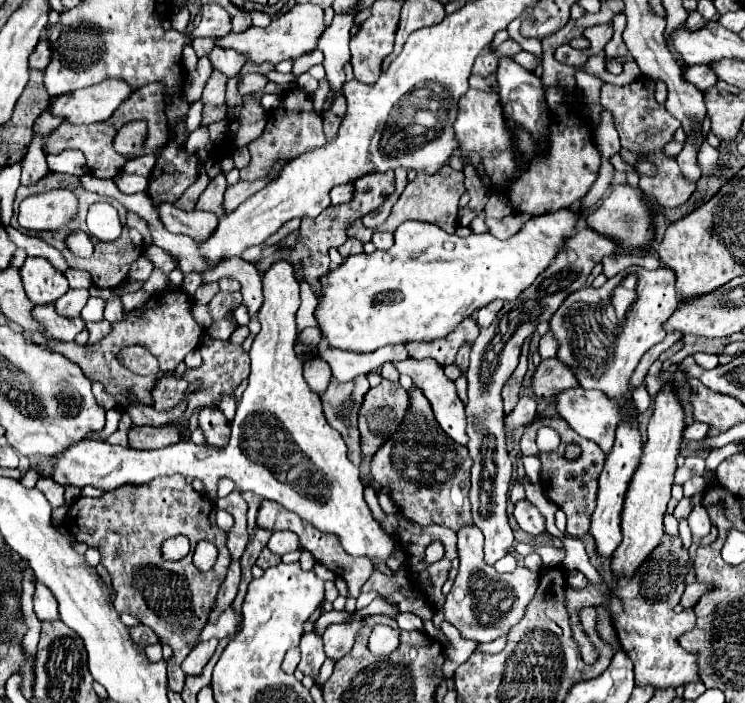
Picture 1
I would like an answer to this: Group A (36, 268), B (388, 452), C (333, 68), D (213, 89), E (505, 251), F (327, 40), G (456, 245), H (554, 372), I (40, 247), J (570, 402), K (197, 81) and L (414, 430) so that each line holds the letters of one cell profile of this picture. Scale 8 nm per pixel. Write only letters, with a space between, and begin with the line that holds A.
A
B L
C F
D
E G
H
I
J
K

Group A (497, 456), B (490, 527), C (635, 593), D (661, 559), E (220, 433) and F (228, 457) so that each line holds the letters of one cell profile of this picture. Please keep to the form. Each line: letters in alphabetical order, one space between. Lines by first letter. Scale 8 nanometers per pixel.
A B
C D
E
F

